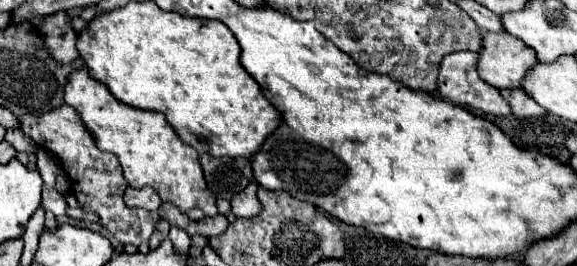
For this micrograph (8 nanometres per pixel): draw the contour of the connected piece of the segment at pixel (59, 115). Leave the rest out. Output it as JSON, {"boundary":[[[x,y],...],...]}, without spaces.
{"boundary":[[[64,104],[42,116],[20,118],[20,130],[24,130],[24,134],[30,136],[40,148],[58,156],[58,160],[62,162],[62,168],[66,170],[66,176],[72,180],[72,184],[70,184],[72,194],[76,196],[76,200],[84,212],[88,212],[88,210],[96,212],[100,224],[106,230],[110,230],[122,244],[140,246],[144,242],[148,242],[160,216],[156,212],[134,210],[124,204],[122,196],[124,196],[128,182],[122,176],[118,158],[110,152],[102,152],[96,146],[94,136],[86,130],[84,122],[80,120],[78,112],[72,106]]]}

